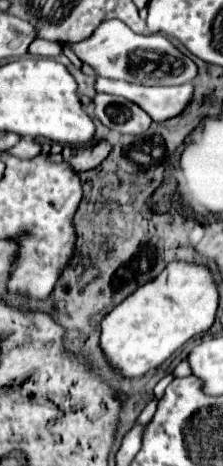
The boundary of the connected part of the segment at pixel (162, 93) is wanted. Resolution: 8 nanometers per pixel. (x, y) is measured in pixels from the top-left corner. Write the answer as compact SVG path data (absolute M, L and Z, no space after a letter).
M96 77L94 89L96 93L120 95L128 101L134 101L154 121L166 121L182 113L182 109L186 109L186 101L190 101L194 87L190 83L180 85L180 87L144 87L130 81Z

